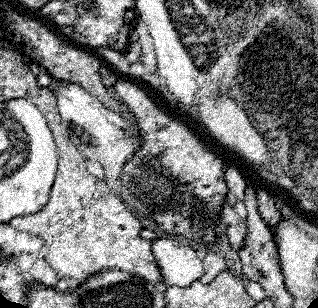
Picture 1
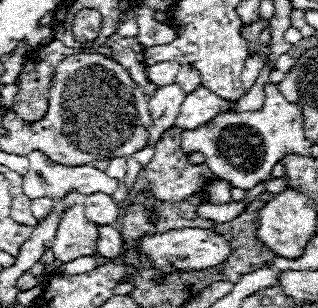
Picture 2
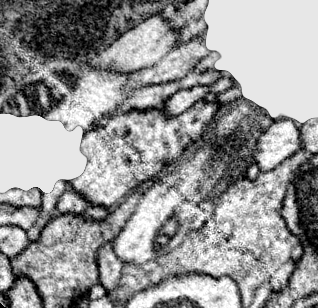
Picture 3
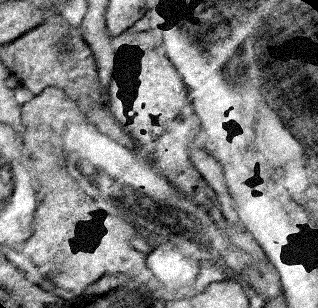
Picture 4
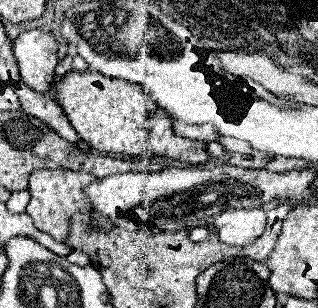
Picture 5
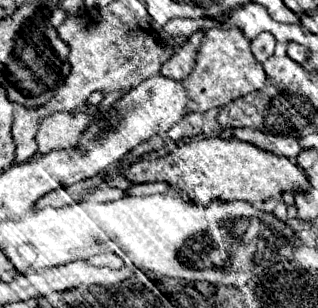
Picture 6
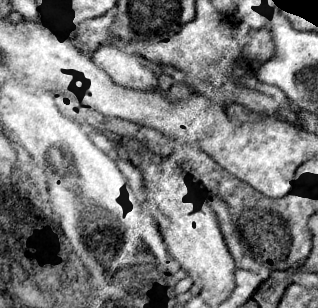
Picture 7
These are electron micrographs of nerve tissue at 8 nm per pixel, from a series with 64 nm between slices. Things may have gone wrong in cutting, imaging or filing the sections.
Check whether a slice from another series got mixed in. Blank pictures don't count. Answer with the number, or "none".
2

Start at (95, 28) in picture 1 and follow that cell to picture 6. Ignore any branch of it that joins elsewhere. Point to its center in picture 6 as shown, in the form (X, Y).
(314, 202)

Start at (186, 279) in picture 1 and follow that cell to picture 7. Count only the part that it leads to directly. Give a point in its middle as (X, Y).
(125, 69)

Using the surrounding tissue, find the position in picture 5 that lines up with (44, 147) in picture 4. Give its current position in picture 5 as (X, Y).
(68, 224)

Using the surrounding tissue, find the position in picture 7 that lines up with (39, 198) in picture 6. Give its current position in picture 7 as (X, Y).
(53, 83)

